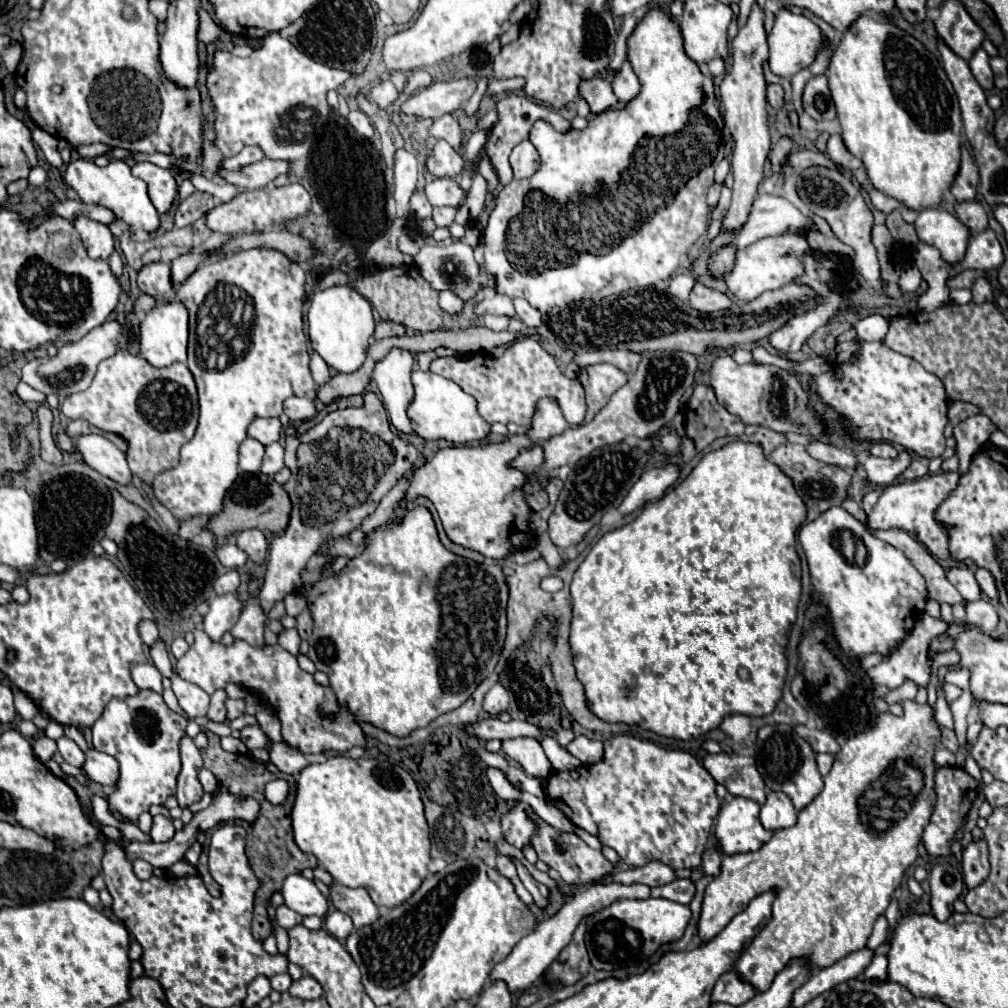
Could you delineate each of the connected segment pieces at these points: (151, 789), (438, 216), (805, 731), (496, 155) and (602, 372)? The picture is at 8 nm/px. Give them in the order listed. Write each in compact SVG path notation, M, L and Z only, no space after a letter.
M140 690L136 696L128 698L114 698L106 704L102 716L92 726L92 744L98 752L106 752L114 756L120 764L120 778L116 782L116 790L106 798L108 808L112 814L120 814L126 822L138 824L138 816L142 812L148 812L152 804L164 804L170 796L176 794L176 778L180 772L180 754L178 754L178 742L180 736L184 736L188 720L176 712L172 712L160 694L152 690Z
M446 206L446 208L434 208L432 218L434 218L434 222L438 226L450 226L454 222L454 214L456 214L456 208L450 208L450 206Z
M796 726L796 732L810 742L810 746L814 748L814 752L830 752L830 754L838 754L840 742L828 732L828 730L810 730L806 726Z
M508 94L504 98L500 98L496 102L496 110L498 110L498 122L492 126L492 130L488 132L488 140L486 140L486 154L488 158L492 160L492 166L498 174L498 180L502 186L506 186L510 180L512 180L512 170L510 170L510 164L508 164L508 156L514 148L514 144L518 144L518 140L526 138L528 132L530 132L530 126L534 124L534 120L538 118L544 118L546 122L550 122L558 132L566 132L570 130L570 122L566 118L562 118L556 110L544 106L544 104L538 104L534 102L532 98L528 98L526 94Z
M596 364L596 366L586 366L580 370L580 382L586 390L586 400L588 400L588 416L590 420L600 412L610 396L628 382L628 374L622 372L620 368L614 368L612 364Z

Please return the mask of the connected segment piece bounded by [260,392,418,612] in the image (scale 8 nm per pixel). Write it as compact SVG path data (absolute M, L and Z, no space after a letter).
M364 392L362 398L364 404L360 408L334 410L298 438L294 426L284 430L286 466L292 472L284 490L292 500L292 514L286 530L276 534L270 542L268 570L260 588L264 612L284 596L298 592L302 588L300 570L308 564L310 556L320 552L320 546L328 538L346 538L360 528L362 520L376 510L380 498L410 472L416 462L418 452L414 444L392 432L382 400L374 392Z

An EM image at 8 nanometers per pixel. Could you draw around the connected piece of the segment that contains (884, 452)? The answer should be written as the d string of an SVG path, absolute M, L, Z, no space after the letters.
M872 444L872 450L870 450L874 456L882 456L882 458L894 458L898 456L896 448L892 444Z

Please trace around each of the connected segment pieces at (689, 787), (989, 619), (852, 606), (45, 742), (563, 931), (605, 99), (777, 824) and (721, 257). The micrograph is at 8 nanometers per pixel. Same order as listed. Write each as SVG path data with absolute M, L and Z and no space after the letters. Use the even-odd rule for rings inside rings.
M614 736L604 742L602 762L550 774L548 800L572 824L598 834L600 842L612 846L628 866L662 860L676 870L696 870L714 816L720 812L714 788L714 778L688 752L666 750L632 736Z
M976 600L976 602L968 602L966 620L990 632L990 630L996 630L998 626L998 612L988 600Z
M840 506L828 508L822 512L822 516L818 516L818 520L804 524L798 538L810 566L814 590L828 606L834 624L834 636L846 654L888 654L896 642L906 638L906 634L924 612L928 592L922 574L914 568L902 550L872 536L860 520L856 520ZM844 530L850 530L854 538L860 538L866 546L866 560L862 566L848 562L842 554L840 534Z
M44 734L36 738L36 742L34 742L34 754L38 756L38 760L46 762L46 760L52 758L56 752L58 752L58 746L56 746L56 742L54 742L52 738L48 738L48 736L44 736Z
M594 882L594 884L586 886L586 888L580 888L570 898L570 902L566 902L552 918L548 918L544 922L538 922L538 926L534 928L534 932L530 932L528 936L524 936L514 946L514 950L508 954L508 958L504 962L500 962L492 970L490 980L504 980L508 984L510 992L528 990L546 972L546 968L558 958L558 952L562 952L562 948L572 940L574 930L578 928L578 924L586 916L590 916L590 914L594 914L594 912L610 906L612 902L616 902L620 898L648 898L648 896L650 896L650 886L638 884L638 882L636 884L628 884L628 886L626 884L620 884L620 882L608 882L608 884Z
M620 70L604 72L604 74L596 74L590 80L580 80L578 94L580 94L580 98L584 98L588 102L592 114L600 114L618 104L618 98L612 90L612 82L618 76L618 72Z
M768 792L760 810L760 822L768 830L780 830L796 824L796 808L784 792Z
M720 248L716 254L708 260L708 270L716 276L722 276L726 270L730 270L734 264L734 250L732 248Z

